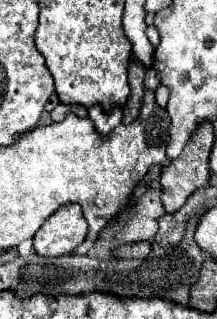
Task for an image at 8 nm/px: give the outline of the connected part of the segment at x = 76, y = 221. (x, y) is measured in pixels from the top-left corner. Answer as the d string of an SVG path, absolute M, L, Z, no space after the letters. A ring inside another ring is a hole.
M75 203L59 207L35 233L35 251L43 257L61 257L75 251L85 241L89 225Z

